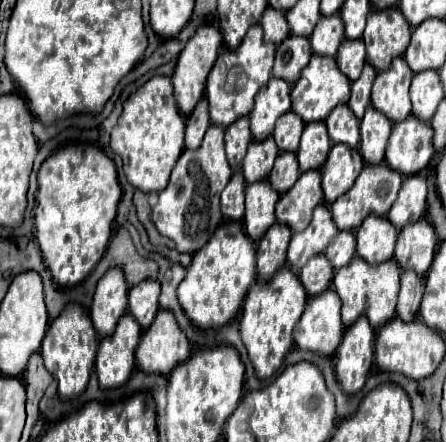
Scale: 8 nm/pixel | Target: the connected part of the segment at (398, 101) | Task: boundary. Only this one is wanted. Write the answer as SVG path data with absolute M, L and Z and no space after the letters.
M402 56L394 58L390 70L378 70L372 86L372 106L384 112L392 122L404 120L410 112L410 82L414 72Z

